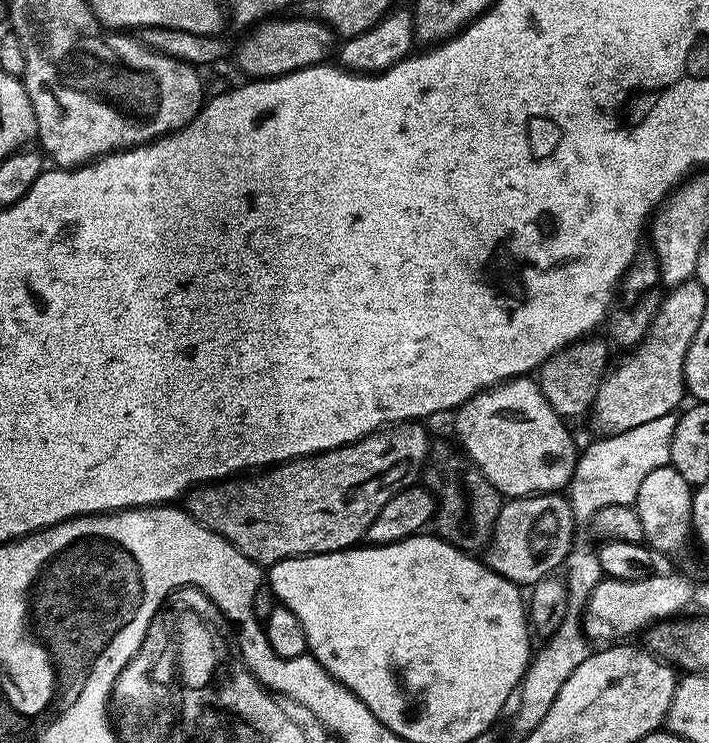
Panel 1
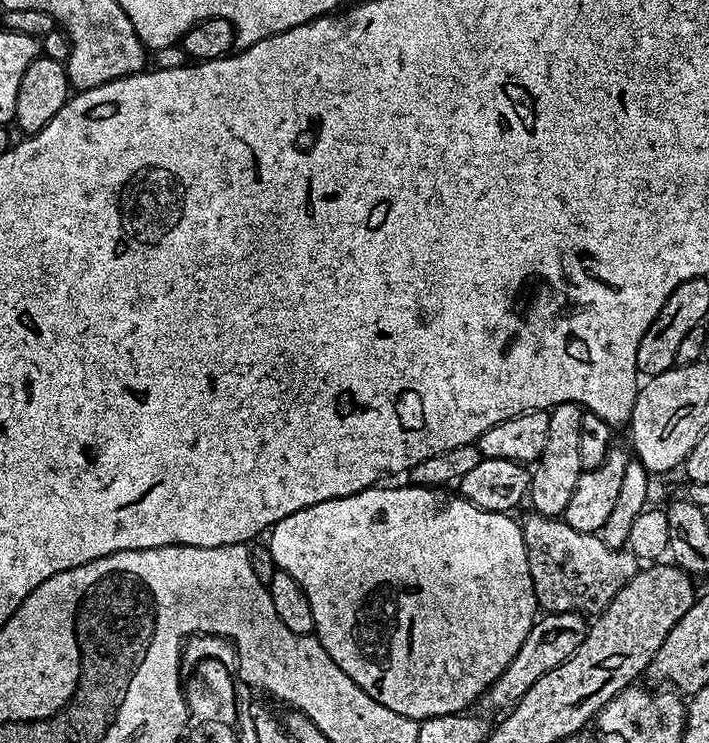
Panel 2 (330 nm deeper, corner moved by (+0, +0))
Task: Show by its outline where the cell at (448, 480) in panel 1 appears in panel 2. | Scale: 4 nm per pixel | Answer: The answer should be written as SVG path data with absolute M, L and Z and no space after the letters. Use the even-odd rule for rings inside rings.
M534 511L527 513L528 517L522 520L524 541L528 547L528 565L530 578L534 586L537 605L545 613L549 612L579 612L581 614L599 614L608 607L608 603L615 598L618 590L630 582L638 571L638 561L631 552L624 548L611 548L604 544L599 535L591 532L574 530L562 518L543 516Z

